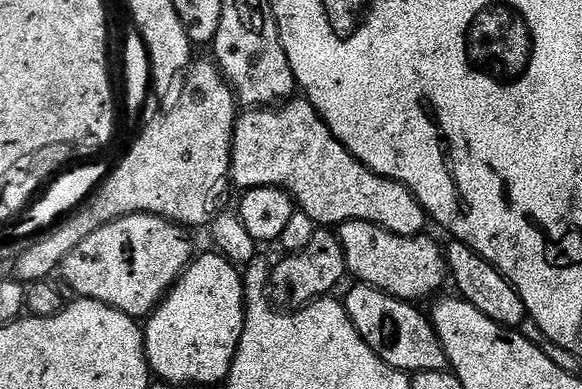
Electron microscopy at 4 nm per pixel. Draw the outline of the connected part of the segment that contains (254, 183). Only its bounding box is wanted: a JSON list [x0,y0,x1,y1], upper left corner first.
[230,98,430,236]

